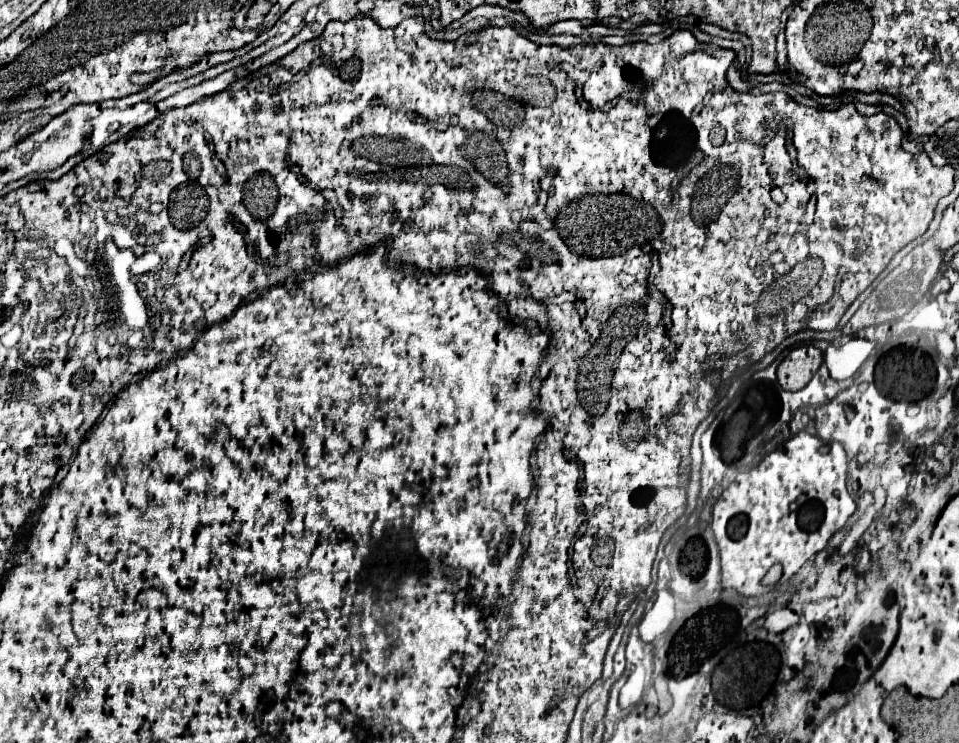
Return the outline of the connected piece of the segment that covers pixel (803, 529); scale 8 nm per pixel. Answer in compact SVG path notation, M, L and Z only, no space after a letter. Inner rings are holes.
M799 432L799 434L795 434L791 440L787 440L781 448L777 448L775 452L771 452L769 456L765 456L763 458L763 462L757 466L757 468L753 468L753 470L747 470L747 472L741 472L741 474L737 474L737 478L735 478L735 482L721 494L721 498L715 502L715 506L713 506L713 534L715 534L715 540L717 540L717 546L719 546L719 554L721 554L721 586L723 588L733 588L733 590L737 590L739 594L743 594L743 596L761 596L761 594L765 594L767 592L767 588L761 584L761 580L763 580L763 576L767 574L767 570L773 566L773 564L777 564L777 562L781 562L783 564L783 582L785 580L789 580L811 556L815 556L817 552L821 552L825 546L827 546L827 542L829 542L829 538L837 532L837 530L841 530L843 526L845 526L845 522L847 522L847 518L855 512L855 502L853 502L853 498L849 496L849 492L847 492L847 488L845 488L845 482L847 482L847 454L845 454L845 448L839 444L839 442L833 442L833 444L829 444L829 452L821 452L821 446L825 446L825 442L823 440L819 440L817 436L811 436L809 432ZM791 502L797 502L799 504L799 508L797 508L797 512L789 512L789 504Z

